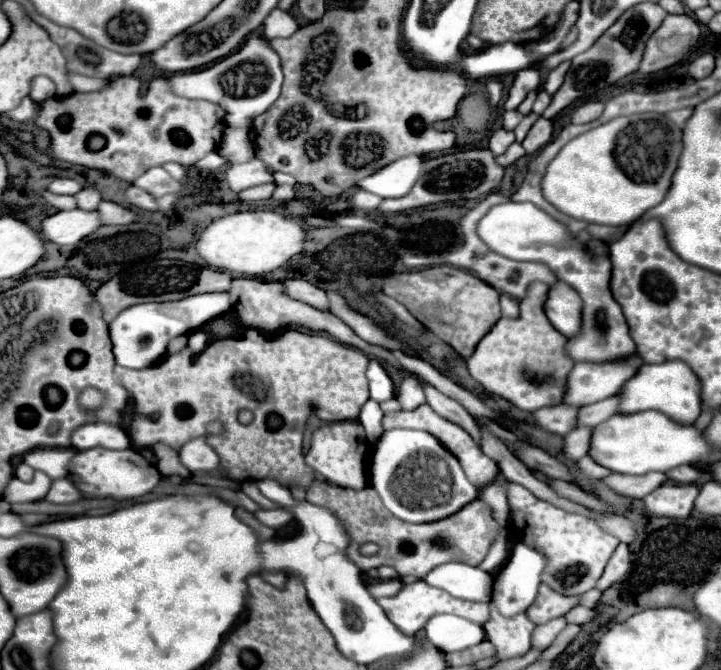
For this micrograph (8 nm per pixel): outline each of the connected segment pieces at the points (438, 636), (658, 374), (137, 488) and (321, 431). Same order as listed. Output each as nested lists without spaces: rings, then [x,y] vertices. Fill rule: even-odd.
[[[439,614],[425,624],[425,636],[441,652],[455,652],[479,644],[485,638],[485,630],[483,624],[453,614]]]
[[[665,362],[665,364],[643,364],[633,378],[629,378],[621,390],[617,392],[619,398],[619,408],[617,414],[635,414],[635,412],[645,412],[645,410],[657,410],[675,420],[681,426],[689,426],[697,420],[701,414],[701,400],[699,400],[699,382],[693,376],[691,368],[681,362]]]
[[[91,448],[75,454],[75,460],[71,462],[69,478],[75,482],[75,486],[83,492],[85,498],[107,498],[107,496],[139,498],[155,488],[155,484],[161,480],[161,474],[135,448],[127,448],[127,450]]]
[[[345,420],[345,422],[331,422],[323,424],[313,432],[311,448],[305,454],[305,464],[313,468],[319,476],[323,476],[329,484],[341,486],[341,488],[353,488],[363,490],[367,488],[367,442],[363,440],[363,428],[357,420]]]

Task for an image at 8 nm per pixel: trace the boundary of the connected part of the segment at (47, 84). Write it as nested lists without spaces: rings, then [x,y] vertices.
[[[37,76],[37,78],[33,78],[31,80],[31,98],[35,100],[35,102],[39,102],[39,100],[45,100],[45,98],[49,98],[49,96],[53,96],[55,94],[55,84],[47,78],[47,76]]]

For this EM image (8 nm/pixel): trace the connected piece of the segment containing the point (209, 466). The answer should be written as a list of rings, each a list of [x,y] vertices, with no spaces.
[[[195,438],[191,442],[187,442],[181,450],[179,450],[179,460],[185,468],[189,468],[189,472],[197,472],[197,470],[219,470],[219,458],[213,452],[213,448],[209,448],[205,444],[203,438]]]

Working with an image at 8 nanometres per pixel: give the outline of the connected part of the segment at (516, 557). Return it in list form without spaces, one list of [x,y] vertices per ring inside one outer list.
[[[517,542],[515,548],[513,548],[513,552],[509,554],[507,562],[505,562],[505,564],[495,572],[495,576],[493,576],[491,604],[497,606],[497,610],[499,610],[503,616],[507,616],[507,618],[525,612],[525,610],[531,606],[531,602],[535,600],[535,596],[537,596],[539,576],[541,576],[541,572],[543,572],[543,564],[545,564],[543,554],[535,552],[535,550],[533,550],[531,546],[527,546],[527,544]]]

